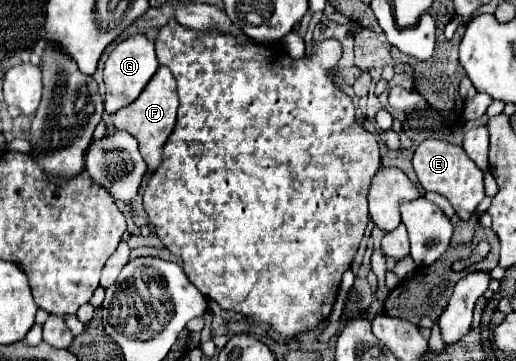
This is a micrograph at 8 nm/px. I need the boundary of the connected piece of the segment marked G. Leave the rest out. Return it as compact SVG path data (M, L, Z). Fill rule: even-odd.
M135 35L135 37L129 37L129 39L117 43L117 47L111 51L111 55L105 61L105 77L103 77L103 81L105 81L105 111L109 115L113 115L119 109L133 103L139 97L139 93L145 89L145 85L149 83L153 73L157 71L157 67L159 67L159 61L155 57L153 43L145 35Z

